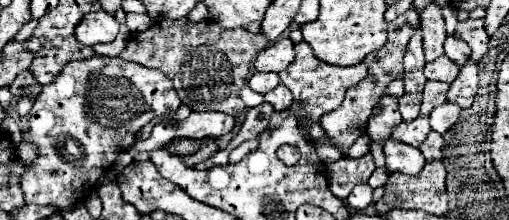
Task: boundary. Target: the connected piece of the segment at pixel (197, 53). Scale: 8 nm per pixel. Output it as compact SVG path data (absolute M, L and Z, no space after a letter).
M210 19L200 23L166 21L152 25L146 33L132 35L120 57L144 67L160 69L168 79L172 79L180 101L192 111L222 111L238 117L246 111L238 93L248 85L254 59L268 43L268 37L262 33L250 33L242 27L222 29Z

